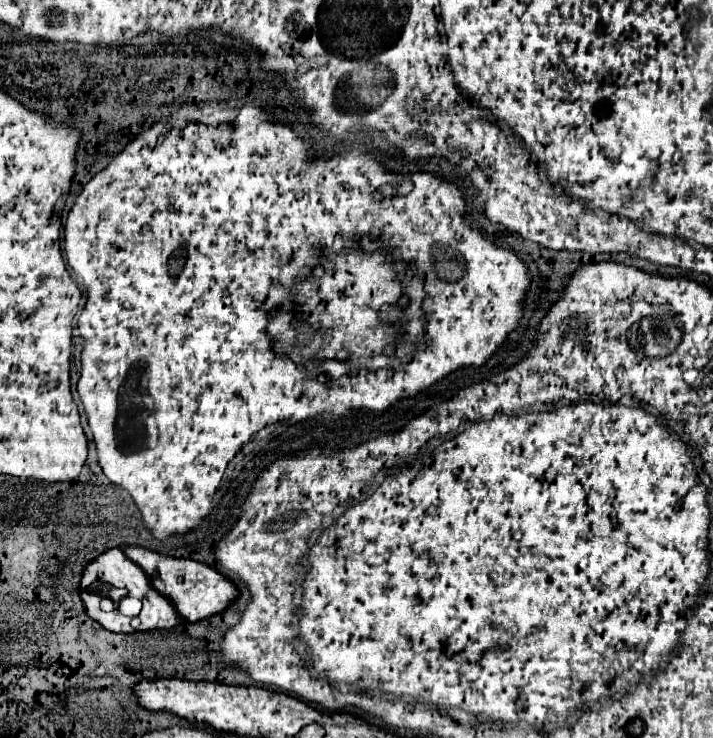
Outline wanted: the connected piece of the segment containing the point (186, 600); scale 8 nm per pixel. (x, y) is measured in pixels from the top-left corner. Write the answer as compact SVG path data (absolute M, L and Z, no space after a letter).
M125 547L123 551L133 563L137 563L147 573L151 585L175 603L179 615L187 621L201 621L211 615L223 613L239 597L239 591L225 575L221 575L217 569L207 567L203 563L197 563L191 559L165 557L165 555L147 551L143 547Z

